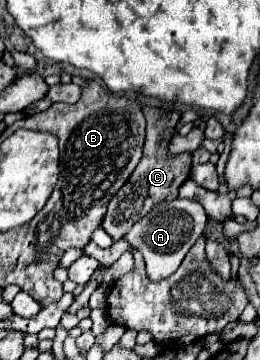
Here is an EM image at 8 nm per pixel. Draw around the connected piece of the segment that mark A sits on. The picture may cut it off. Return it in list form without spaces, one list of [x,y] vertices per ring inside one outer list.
[[[190,199],[164,201],[164,203],[158,203],[138,223],[134,223],[134,227],[126,233],[124,239],[142,253],[150,281],[162,281],[180,267],[186,251],[204,233],[206,221],[208,221],[206,211],[198,201],[190,201]]]

